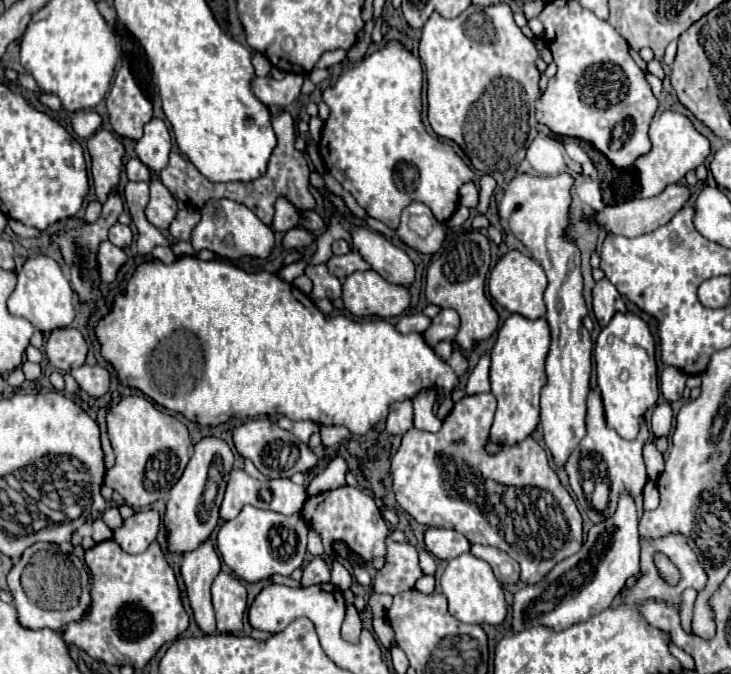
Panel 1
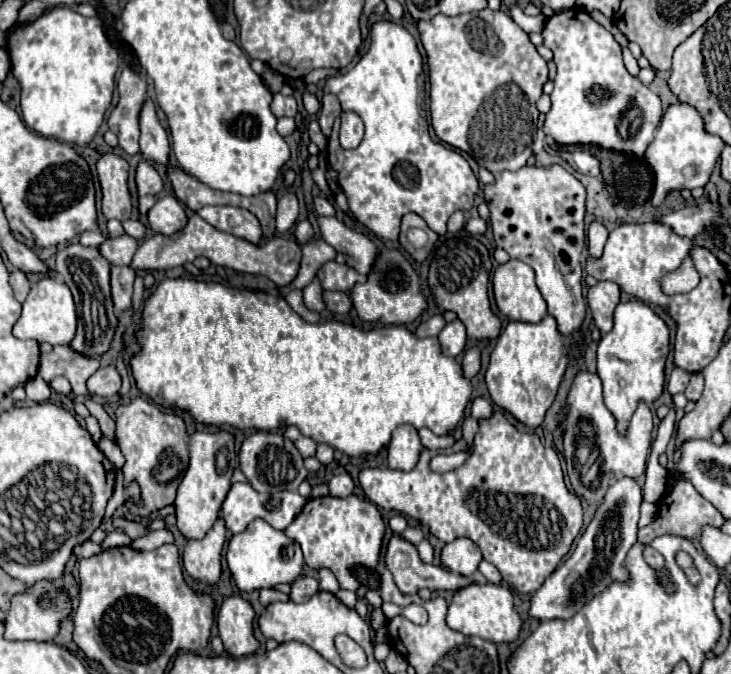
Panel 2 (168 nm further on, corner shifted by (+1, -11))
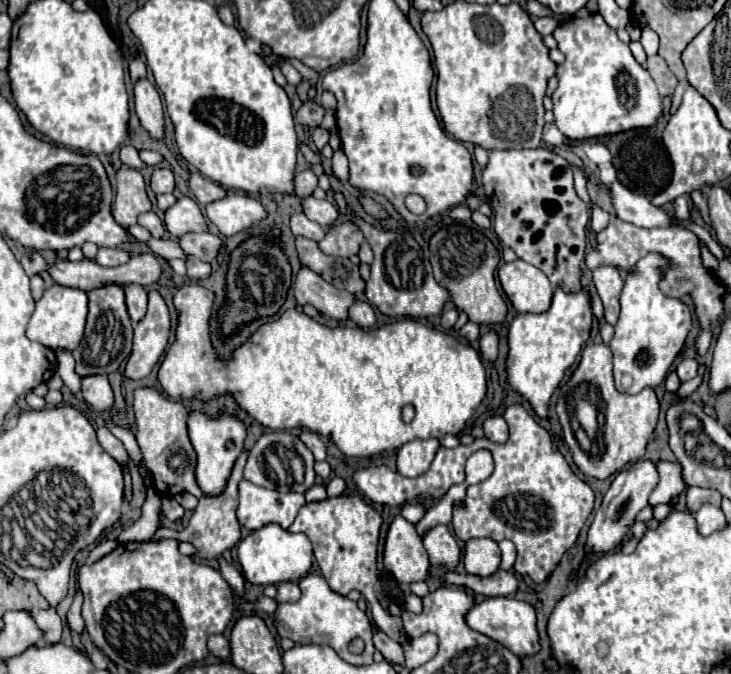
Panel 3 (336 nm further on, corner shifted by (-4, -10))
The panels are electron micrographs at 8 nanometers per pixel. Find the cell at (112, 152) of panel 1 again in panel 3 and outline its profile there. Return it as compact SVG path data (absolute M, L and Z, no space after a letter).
M135 169L117 171L117 193L113 201L113 217L119 225L129 227L137 223L141 213L151 211L151 201L145 193L145 181Z

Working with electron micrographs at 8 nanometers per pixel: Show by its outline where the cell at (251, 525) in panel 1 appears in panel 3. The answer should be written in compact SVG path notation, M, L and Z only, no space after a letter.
M273 523L241 539L237 553L239 553L245 579L257 585L277 585L283 581L297 583L303 575L309 573L313 565L313 551L311 551L309 537L303 533L289 533Z

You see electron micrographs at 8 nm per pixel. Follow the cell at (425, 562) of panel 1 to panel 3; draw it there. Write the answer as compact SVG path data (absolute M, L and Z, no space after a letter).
M437 525L423 535L423 547L429 555L429 563L433 569L451 571L457 567L461 559L459 541L449 529L449 525Z

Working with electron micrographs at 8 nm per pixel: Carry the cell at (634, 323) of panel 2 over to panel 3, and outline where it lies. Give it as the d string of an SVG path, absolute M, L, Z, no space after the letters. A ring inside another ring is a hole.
M647 253L625 277L625 287L621 293L621 315L615 325L615 337L609 343L613 351L615 385L621 393L639 393L643 387L657 387L667 377L677 353L681 351L691 331L691 309L681 299L667 297L659 289L659 281L669 267L671 263L663 255ZM623 375L629 375L633 379L631 387L623 387Z

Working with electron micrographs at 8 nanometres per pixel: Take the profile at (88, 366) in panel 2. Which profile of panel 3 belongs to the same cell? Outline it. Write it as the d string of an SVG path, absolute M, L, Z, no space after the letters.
M93 375L93 377L83 377L81 379L81 391L85 401L95 409L95 411L109 411L115 403L113 399L113 389L107 381L105 375Z

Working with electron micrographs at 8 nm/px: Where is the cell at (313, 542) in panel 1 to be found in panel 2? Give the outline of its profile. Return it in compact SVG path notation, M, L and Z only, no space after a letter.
M320 568L318 570L318 576L320 576L320 590L332 592L332 594L336 594L340 590L338 588L338 580L334 578L334 574L328 568Z

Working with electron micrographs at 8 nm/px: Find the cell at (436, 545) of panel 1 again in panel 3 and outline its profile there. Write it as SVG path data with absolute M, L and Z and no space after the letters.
M471 539L467 541L463 563L467 573L489 577L499 569L499 563L501 563L499 545L491 539Z

